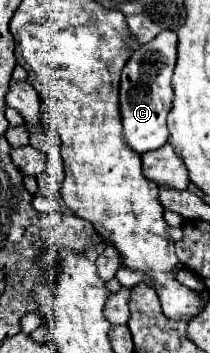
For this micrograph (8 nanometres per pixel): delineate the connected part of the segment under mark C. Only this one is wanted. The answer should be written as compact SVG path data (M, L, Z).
M164 30L152 42L142 44L138 50L132 52L130 60L122 70L120 80L120 114L122 114L122 130L126 144L138 152L150 152L168 142L168 126L166 116L172 110L172 72L176 64L176 34Z

